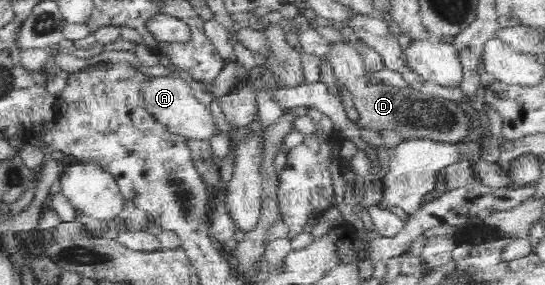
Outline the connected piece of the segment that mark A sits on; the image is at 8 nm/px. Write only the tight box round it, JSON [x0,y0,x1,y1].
[137,75,217,139]

